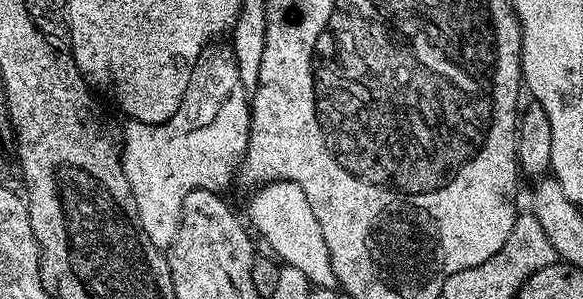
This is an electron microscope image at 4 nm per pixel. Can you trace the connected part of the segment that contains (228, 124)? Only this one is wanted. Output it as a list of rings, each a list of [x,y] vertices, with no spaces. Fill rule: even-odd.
[[[217,45],[202,52],[175,116],[159,124],[129,120],[123,126],[121,163],[135,196],[141,227],[151,244],[162,248],[175,240],[183,196],[192,190],[225,192],[249,143],[251,96],[239,80],[232,49]]]

